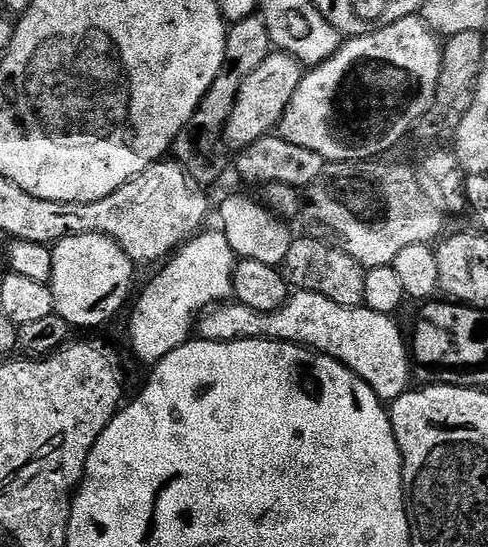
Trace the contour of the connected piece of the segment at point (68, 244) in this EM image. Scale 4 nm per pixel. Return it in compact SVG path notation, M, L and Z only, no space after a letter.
M86 233L60 239L52 247L54 312L68 322L69 328L100 327L124 307L132 291L134 264L118 244L105 235Z

